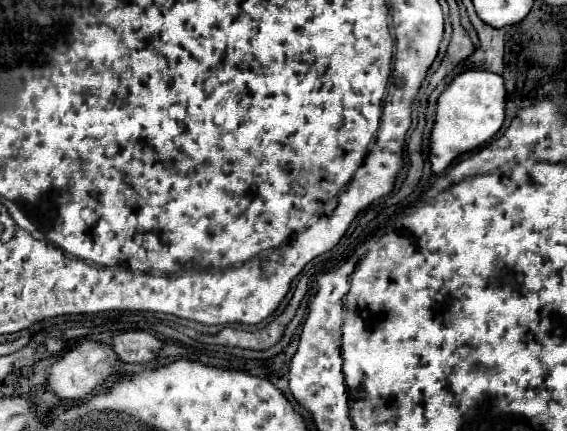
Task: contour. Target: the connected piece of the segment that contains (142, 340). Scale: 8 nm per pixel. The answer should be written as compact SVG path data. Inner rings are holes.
M146 331L120 333L112 341L112 349L124 363L150 363L160 357L164 343Z

